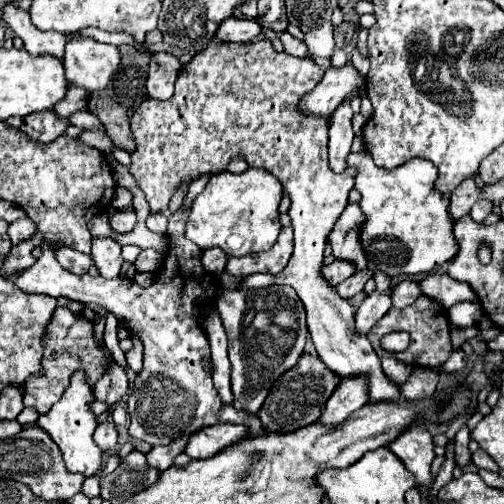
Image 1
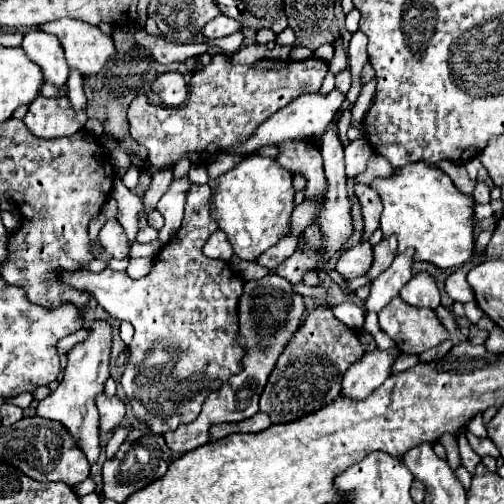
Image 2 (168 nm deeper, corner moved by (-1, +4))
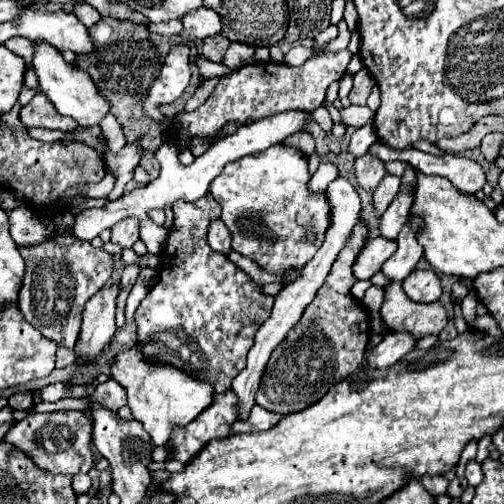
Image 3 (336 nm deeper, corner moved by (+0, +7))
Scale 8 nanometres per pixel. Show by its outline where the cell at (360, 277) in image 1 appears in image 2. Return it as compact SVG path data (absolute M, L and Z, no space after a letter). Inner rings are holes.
M390 235L388 239L382 239L376 247L374 247L374 265L372 269L366 273L370 279L376 279L384 269L390 267L390 263L394 261L398 253L398 243L396 243L396 237Z

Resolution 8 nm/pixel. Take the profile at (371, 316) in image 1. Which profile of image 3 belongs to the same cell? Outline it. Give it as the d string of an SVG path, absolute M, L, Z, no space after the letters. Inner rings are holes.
M419 220L407 222L397 236L397 252L383 264L383 274L389 282L403 282L417 266L419 258L423 256L423 248L415 240L415 230L421 226Z

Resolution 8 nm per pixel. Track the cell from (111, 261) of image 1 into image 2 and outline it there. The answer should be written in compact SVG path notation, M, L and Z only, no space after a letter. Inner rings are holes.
M116 219L106 221L106 225L100 229L100 243L104 245L106 253L114 259L128 259L132 243L128 241L124 229Z

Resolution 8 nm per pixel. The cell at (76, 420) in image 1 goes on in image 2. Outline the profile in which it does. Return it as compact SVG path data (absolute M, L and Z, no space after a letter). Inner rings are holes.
M94 321L88 337L82 343L76 343L68 351L68 365L64 369L62 381L56 391L52 391L44 401L38 403L36 413L46 419L60 421L80 443L90 465L98 461L100 443L98 443L98 415L94 397L104 391L104 381L110 377L110 349L112 349L112 325L106 321Z

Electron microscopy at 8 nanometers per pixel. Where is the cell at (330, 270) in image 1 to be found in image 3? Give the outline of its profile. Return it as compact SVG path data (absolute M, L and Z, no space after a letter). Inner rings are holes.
M375 238L369 240L363 250L359 252L355 264L353 264L353 274L357 280L369 280L373 274L377 274L383 266L383 262L397 250L397 244L393 240L385 238Z

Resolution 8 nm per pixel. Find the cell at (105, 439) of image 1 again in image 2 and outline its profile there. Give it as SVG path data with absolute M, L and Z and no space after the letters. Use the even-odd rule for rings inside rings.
M100 393L100 395L96 395L94 403L96 403L98 413L100 413L100 431L102 433L114 431L124 419L124 413L126 413L124 401L118 399L116 395L108 397L106 393Z

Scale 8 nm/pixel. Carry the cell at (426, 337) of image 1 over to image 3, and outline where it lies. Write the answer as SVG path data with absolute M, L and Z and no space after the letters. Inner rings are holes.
M395 282L385 286L381 318L391 332L411 332L415 340L429 334L439 336L439 332L447 326L447 312L439 302L417 304L409 300L401 284Z

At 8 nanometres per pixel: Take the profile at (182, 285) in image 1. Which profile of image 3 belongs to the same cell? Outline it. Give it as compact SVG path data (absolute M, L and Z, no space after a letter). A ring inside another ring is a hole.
M207 192L203 198L199 198L197 202L177 202L175 208L173 208L173 214L175 214L175 222L173 222L173 228L169 230L169 238L167 238L165 253L169 253L167 258L163 258L163 264L159 268L159 278L157 278L157 284L153 284L151 292L147 292L147 296L143 298L143 302L139 304L137 312L135 312L135 324L137 324L137 344L141 348L141 354L143 354L143 360L147 362L155 362L155 364L169 364L169 366L175 366L179 370L183 370L185 374L197 378L197 380L203 380L203 382L211 382L213 388L217 392L225 392L229 386L231 386L231 380L243 370L243 364L245 364L245 358L247 358L247 352L251 350L251 344L253 344L253 336L255 332L259 330L259 324L263 324L263 320L267 320L267 316L271 314L271 306L273 306L273 296L265 296L259 292L259 286L249 278L249 274L245 274L243 270L239 270L225 254L219 254L219 252L213 252L207 244L207 228L213 220L217 220L221 214L217 212L217 202L215 198Z

